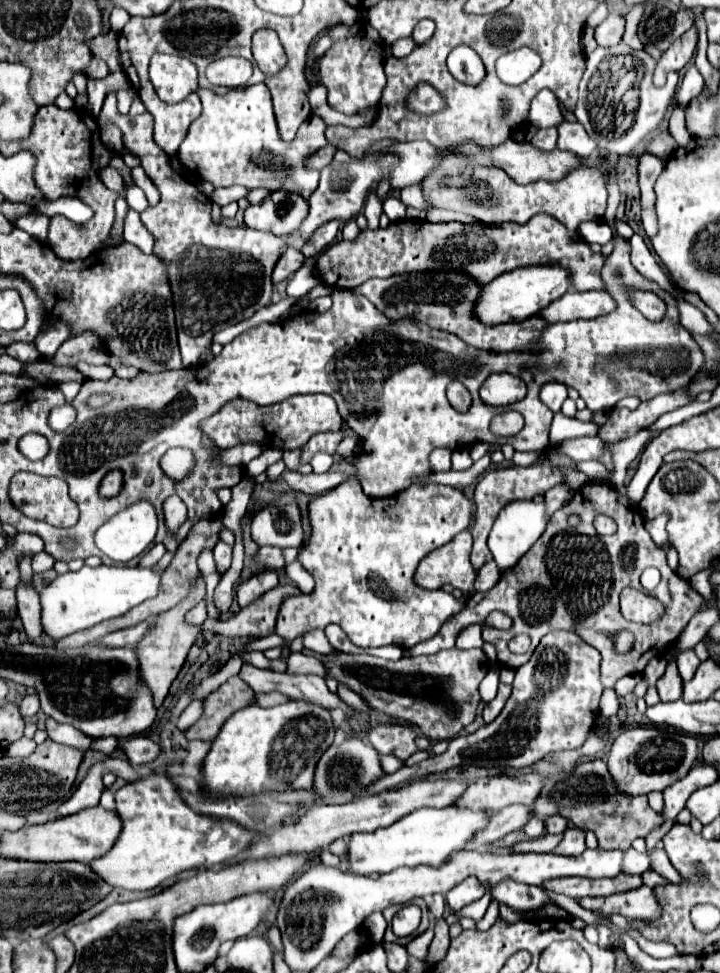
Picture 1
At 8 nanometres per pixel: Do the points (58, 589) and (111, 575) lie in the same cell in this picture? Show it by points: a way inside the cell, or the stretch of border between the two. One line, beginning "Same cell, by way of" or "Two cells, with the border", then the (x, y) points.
Same cell, by way of (85, 596)

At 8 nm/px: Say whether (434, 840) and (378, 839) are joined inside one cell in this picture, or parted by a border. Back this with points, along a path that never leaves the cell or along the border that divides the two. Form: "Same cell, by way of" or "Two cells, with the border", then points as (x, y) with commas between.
Same cell, by way of (406, 842)

